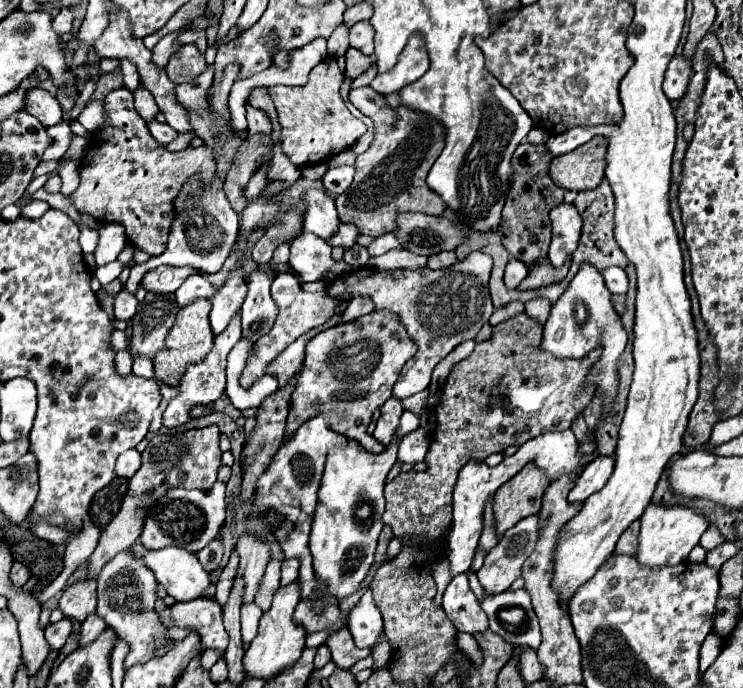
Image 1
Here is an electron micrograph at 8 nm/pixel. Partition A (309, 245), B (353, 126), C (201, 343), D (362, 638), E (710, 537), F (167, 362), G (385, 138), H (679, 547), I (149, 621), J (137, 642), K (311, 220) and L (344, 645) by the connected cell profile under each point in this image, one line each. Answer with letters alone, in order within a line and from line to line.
A
B
C F
D
E
G
H
I J
K
L

